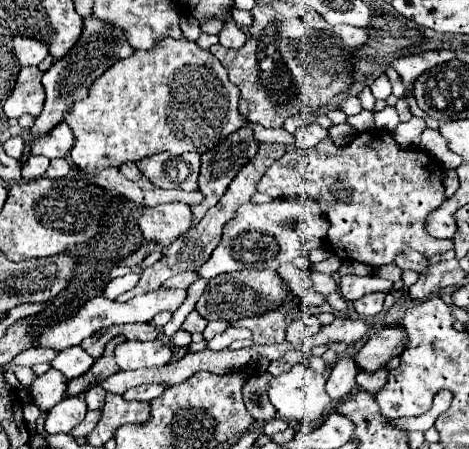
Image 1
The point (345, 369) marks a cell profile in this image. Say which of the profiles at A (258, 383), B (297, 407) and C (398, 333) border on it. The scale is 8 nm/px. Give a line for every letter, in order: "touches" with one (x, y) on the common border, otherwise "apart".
A: apart
B: touches (327, 392)
C: touches (356, 363)

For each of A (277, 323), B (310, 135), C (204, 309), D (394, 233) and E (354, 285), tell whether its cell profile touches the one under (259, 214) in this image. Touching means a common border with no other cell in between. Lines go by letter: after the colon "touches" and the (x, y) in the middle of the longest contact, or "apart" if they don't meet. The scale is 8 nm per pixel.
A: apart
B: apart
C: touches (243, 269)
D: touches (316, 203)
E: apart

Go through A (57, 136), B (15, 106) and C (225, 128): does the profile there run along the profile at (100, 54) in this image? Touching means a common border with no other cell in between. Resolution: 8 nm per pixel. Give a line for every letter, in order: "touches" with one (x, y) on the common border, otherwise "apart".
A: touches (49, 132)
B: touches (44, 95)
C: touches (93, 82)

